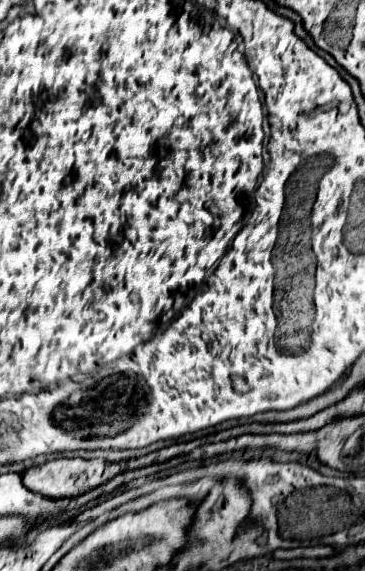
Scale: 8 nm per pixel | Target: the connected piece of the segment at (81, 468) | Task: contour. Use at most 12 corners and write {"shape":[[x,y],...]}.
{"shape":[[176,447],[138,459],[56,459],[22,483],[44,497],[78,497],[112,477],[160,463]]}

